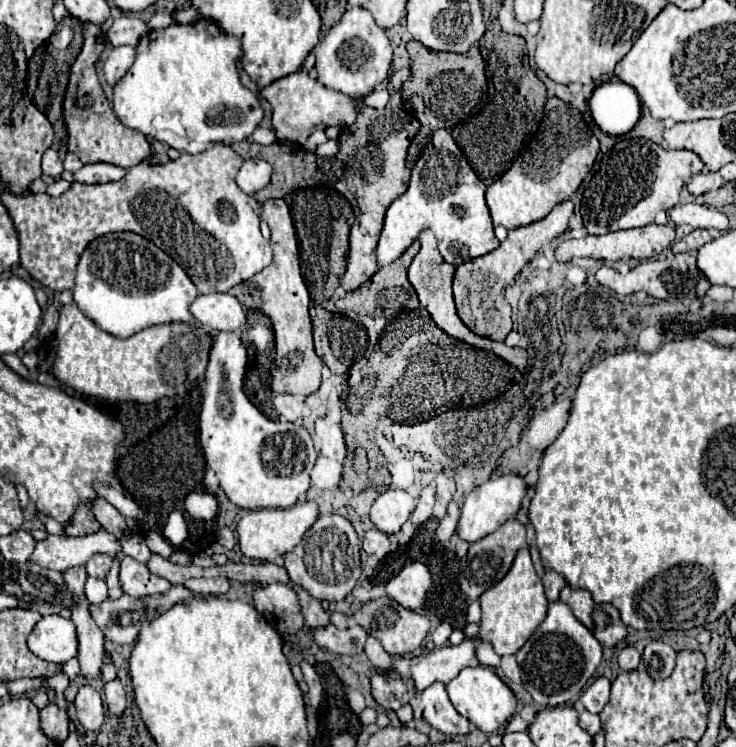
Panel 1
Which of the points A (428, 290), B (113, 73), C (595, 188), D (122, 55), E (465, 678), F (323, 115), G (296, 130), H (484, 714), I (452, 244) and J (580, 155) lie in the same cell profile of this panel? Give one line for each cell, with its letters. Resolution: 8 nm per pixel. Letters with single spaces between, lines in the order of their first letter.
A
B D
C
E H
F G
I
J

